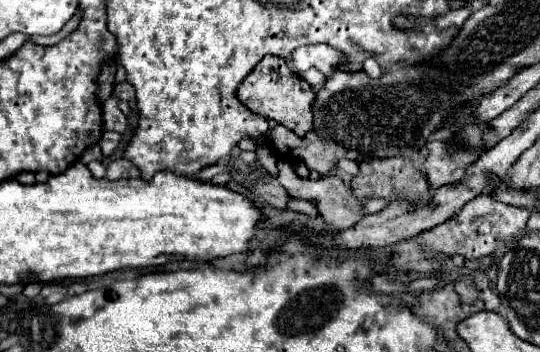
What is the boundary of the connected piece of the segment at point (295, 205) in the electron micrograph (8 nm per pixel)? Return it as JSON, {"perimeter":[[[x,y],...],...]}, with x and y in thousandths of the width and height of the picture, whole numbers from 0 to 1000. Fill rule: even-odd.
{"perimeter":[[[537,560],[533,571],[533,594],[541,599],[556,599],[556,605],[567,605],[567,611],[589,611],[589,594],[567,571],[567,565],[548,565],[548,560]]]}

